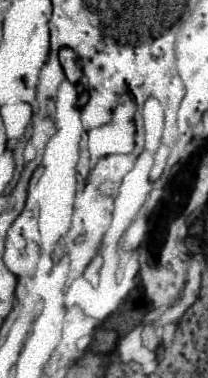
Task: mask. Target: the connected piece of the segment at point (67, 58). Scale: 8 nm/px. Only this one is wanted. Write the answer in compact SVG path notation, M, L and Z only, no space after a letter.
M68 48L60 50L60 64L62 64L62 68L64 68L66 78L68 78L72 84L76 84L76 82L80 80L80 76L82 76L82 66L80 66L78 56L74 54L74 50L68 50Z

